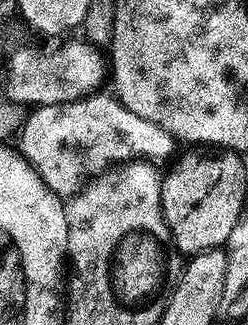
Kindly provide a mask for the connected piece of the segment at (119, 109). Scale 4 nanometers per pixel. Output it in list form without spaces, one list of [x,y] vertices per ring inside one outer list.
[[[102,94],[86,95],[60,105],[35,107],[22,120],[16,135],[17,150],[33,165],[36,173],[40,173],[44,185],[58,195],[73,197],[91,181],[105,176],[119,165],[131,161],[162,165],[165,159],[174,155],[174,136],[160,125],[136,117],[136,113],[132,113],[132,109],[125,107],[113,94]]]

